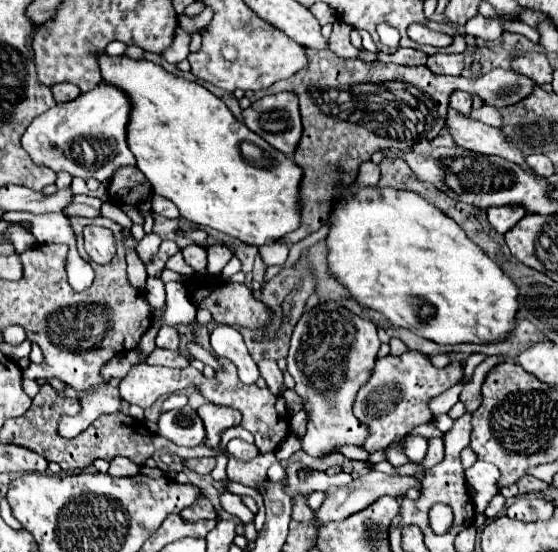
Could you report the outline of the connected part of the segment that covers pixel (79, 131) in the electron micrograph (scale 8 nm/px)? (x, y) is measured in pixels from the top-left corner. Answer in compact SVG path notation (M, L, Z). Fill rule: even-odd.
M99 82L93 90L83 92L71 102L57 104L35 118L25 130L21 144L37 164L47 164L53 172L69 172L83 180L95 178L99 182L109 182L115 170L135 166L135 156L127 146L129 116L129 96L113 84Z

